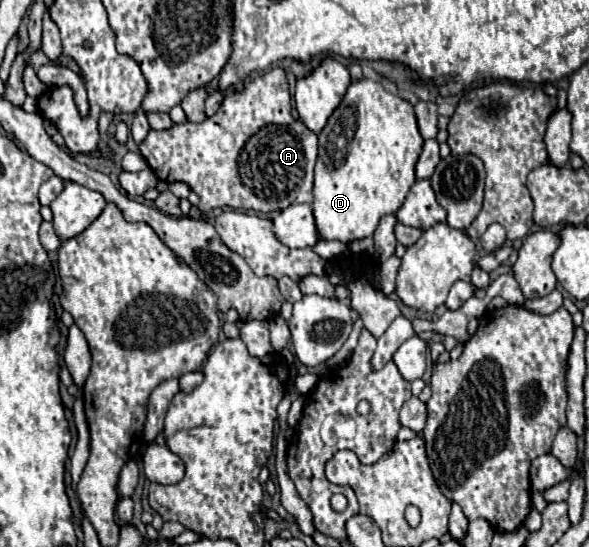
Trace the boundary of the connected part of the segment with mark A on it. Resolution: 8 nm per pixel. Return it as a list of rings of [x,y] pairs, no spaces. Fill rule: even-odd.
[[[271,69],[269,73],[249,81],[241,93],[225,93],[221,109],[199,125],[185,123],[175,125],[169,131],[149,131],[147,139],[139,145],[139,151],[159,179],[167,183],[181,181],[189,185],[189,189],[199,195],[197,207],[203,213],[209,213],[223,205],[233,209],[245,207],[261,213],[273,213],[283,211],[295,203],[313,201],[313,165],[317,159],[317,135],[313,135],[299,119],[293,119],[287,77],[281,69]]]

